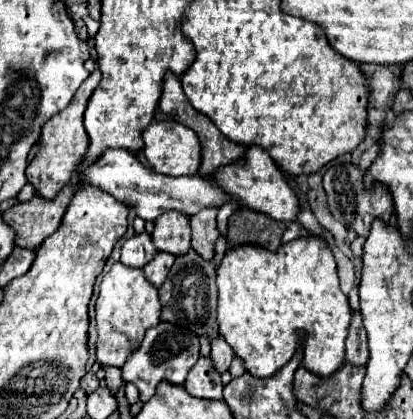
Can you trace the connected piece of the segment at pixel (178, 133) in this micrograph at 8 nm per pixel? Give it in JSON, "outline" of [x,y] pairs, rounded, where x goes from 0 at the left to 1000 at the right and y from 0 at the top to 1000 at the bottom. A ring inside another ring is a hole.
{"outline":[[[370,289],[351,313],[346,313],[346,360],[361,384],[361,394],[414,422],[438,422],[438,418],[472,418],[482,413],[487,399],[487,341],[482,327],[462,303],[448,303],[429,289]]]}

